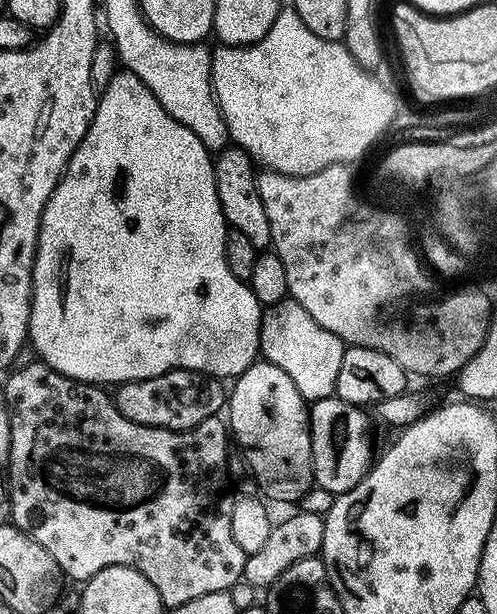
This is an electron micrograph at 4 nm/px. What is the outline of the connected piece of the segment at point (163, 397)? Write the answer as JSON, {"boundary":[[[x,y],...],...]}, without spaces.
{"boundary":[[[171,370],[162,376],[146,380],[122,382],[115,387],[114,401],[118,412],[134,424],[166,428],[167,430],[192,430],[202,420],[217,417],[226,406],[226,386],[219,378],[201,370]]]}

